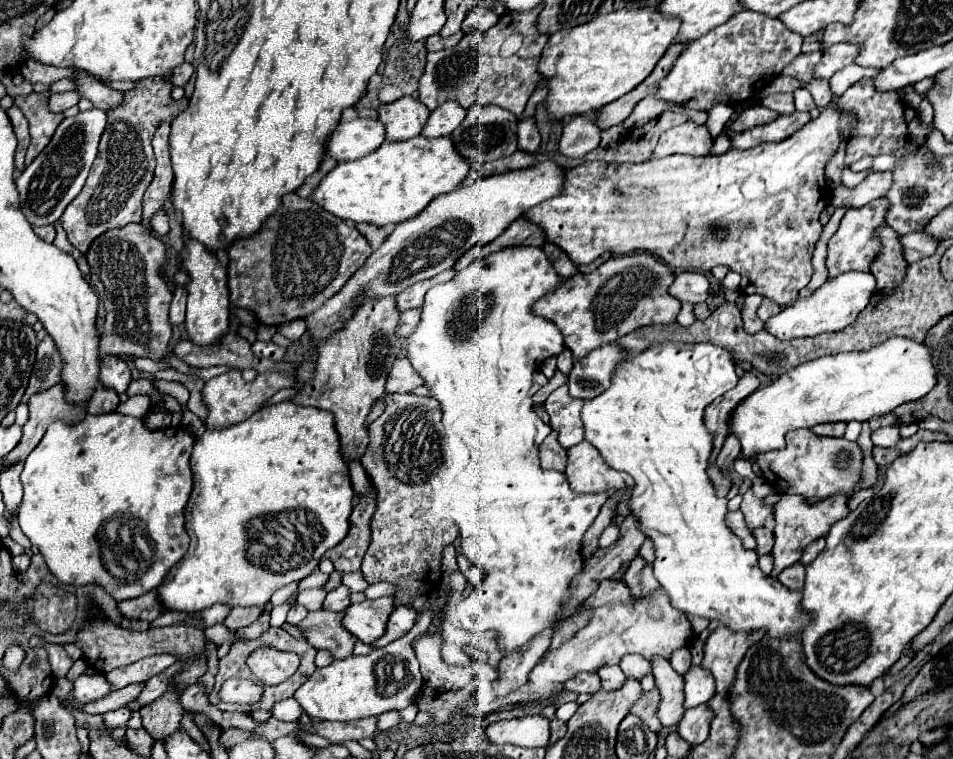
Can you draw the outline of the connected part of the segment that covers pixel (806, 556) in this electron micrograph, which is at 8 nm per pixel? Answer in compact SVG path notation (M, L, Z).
M817 539L815 543L811 543L811 545L803 551L803 557L799 559L799 563L801 563L801 565L809 565L809 563L811 563L819 553L821 553L821 549L825 547L823 543L825 543L825 539Z

